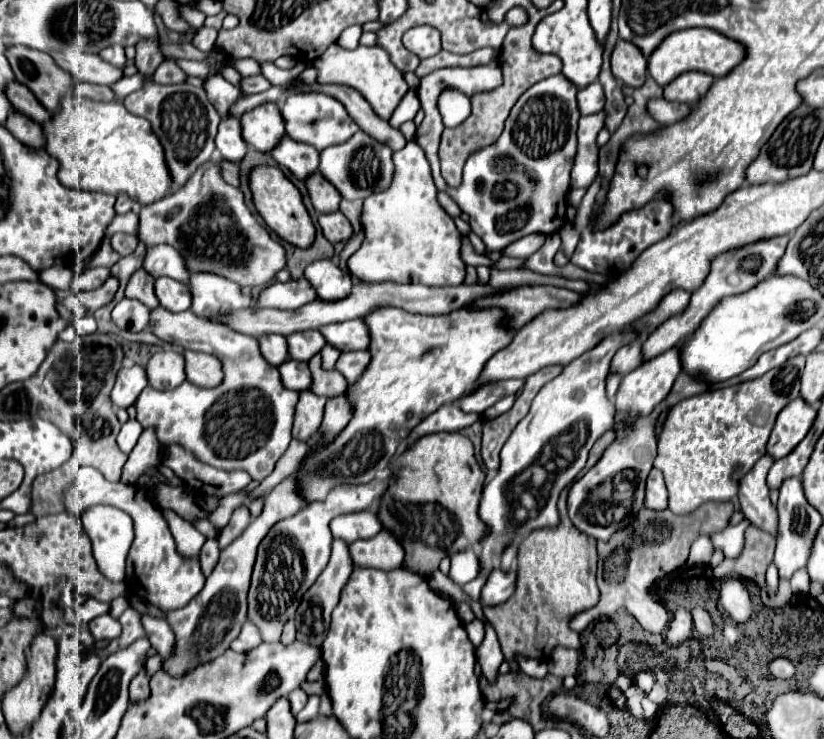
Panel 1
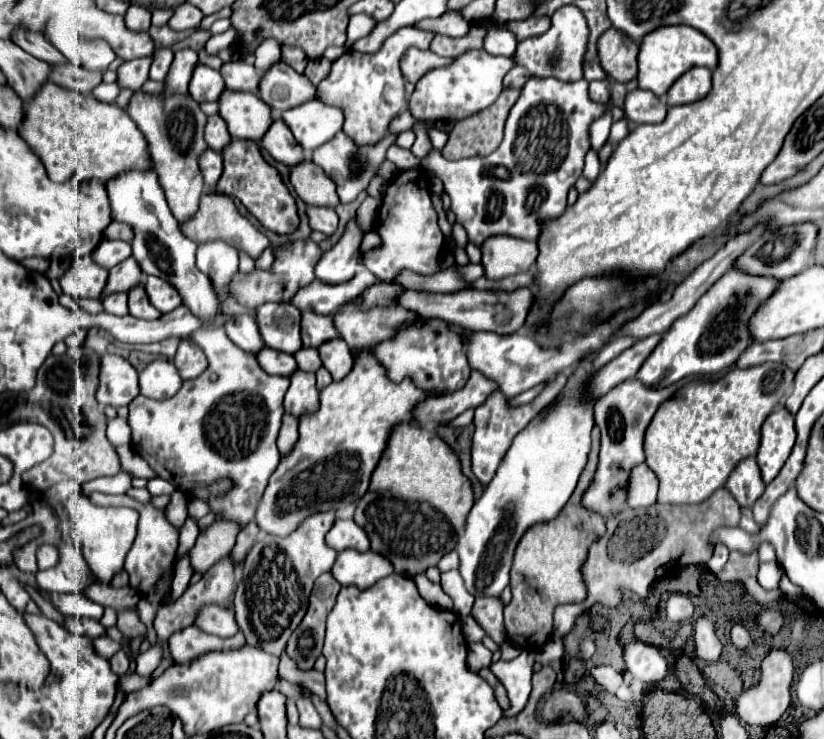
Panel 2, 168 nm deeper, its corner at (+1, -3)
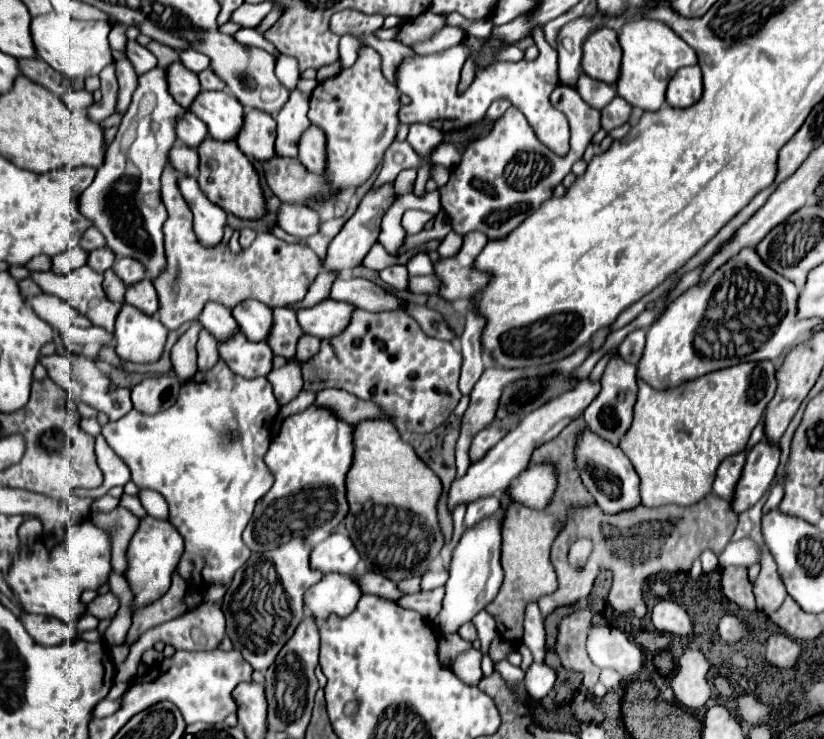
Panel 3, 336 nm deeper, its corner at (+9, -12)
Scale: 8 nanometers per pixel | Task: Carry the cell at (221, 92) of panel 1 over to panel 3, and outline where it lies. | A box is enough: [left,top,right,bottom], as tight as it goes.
[169,62,201,108]

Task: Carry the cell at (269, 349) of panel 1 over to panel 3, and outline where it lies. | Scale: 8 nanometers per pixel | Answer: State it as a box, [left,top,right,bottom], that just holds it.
[199,304,239,344]

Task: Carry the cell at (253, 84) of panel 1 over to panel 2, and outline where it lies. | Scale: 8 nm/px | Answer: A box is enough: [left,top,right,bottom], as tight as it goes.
[219,57,261,93]

